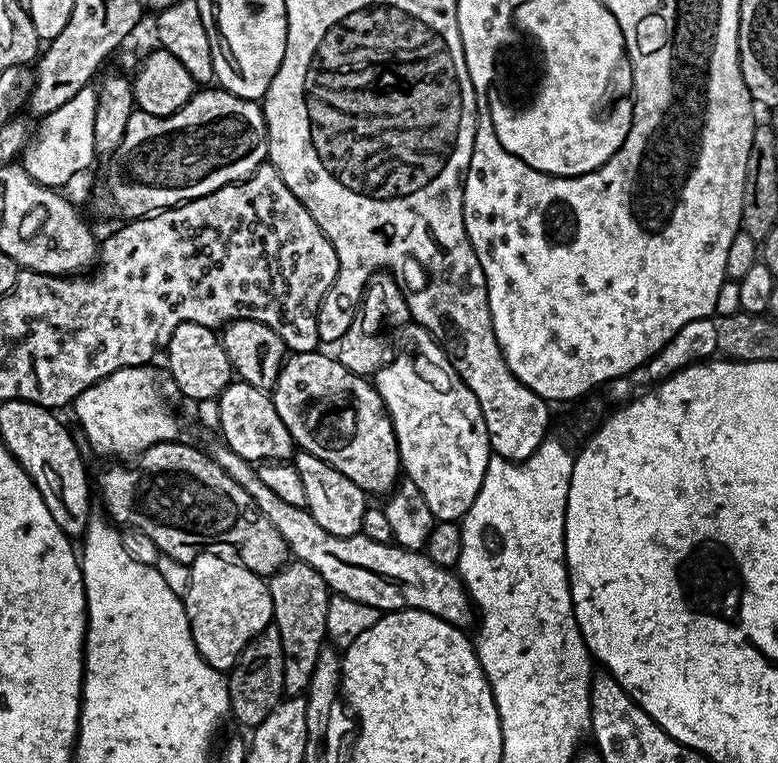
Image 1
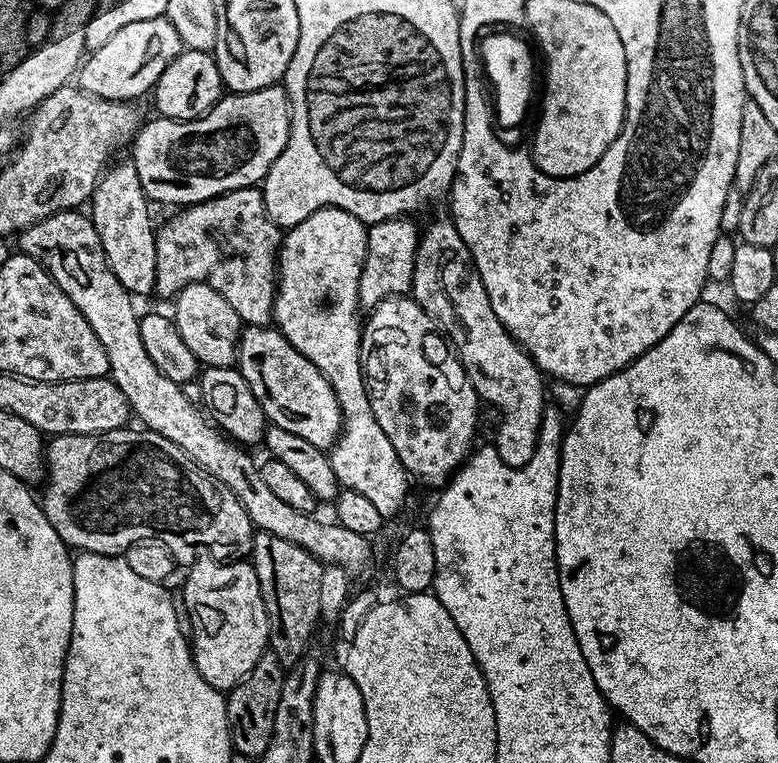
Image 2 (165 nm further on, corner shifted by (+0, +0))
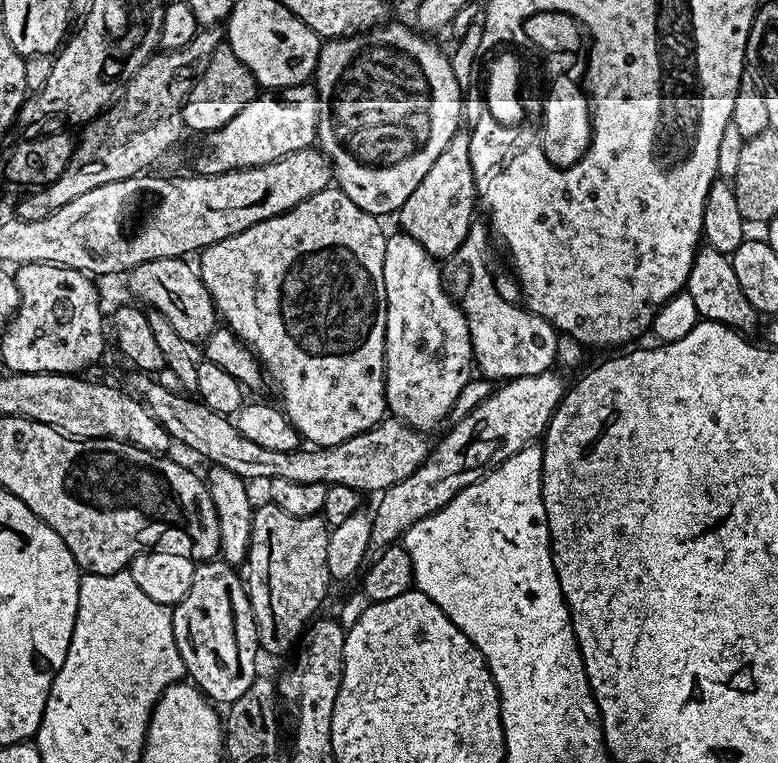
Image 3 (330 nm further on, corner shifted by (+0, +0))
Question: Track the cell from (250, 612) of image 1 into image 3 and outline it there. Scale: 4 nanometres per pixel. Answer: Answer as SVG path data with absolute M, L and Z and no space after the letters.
M217 558L207 562L197 563L194 570L194 578L190 582L190 590L186 598L172 608L172 625L174 626L174 638L178 642L178 654L182 654L185 673L213 705L230 706L258 678L256 672L256 652L258 653L258 641L256 638L256 624L252 621L252 607L245 581L235 567L225 564L223 559Z

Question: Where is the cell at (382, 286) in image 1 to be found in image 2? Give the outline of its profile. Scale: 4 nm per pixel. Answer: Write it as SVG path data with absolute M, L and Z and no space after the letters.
M412 218L383 220L368 228L368 249L360 279L360 303L371 310L391 296L411 293L412 275L416 265L416 252L420 248L421 229L416 229Z

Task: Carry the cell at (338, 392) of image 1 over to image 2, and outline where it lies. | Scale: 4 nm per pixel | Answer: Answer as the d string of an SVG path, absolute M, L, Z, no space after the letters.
M248 326L241 331L238 370L275 427L290 430L290 434L298 434L298 438L325 450L336 443L344 427L338 398L322 370L310 358L298 354L279 328Z

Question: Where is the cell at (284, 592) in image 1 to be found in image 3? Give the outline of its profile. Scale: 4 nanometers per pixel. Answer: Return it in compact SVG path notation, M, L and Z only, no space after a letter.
M264 502L252 513L246 587L259 647L272 656L291 653L297 647L310 621L319 613L316 611L320 603L328 596L326 542L329 531L323 515L294 518L294 514L278 510L271 502Z

